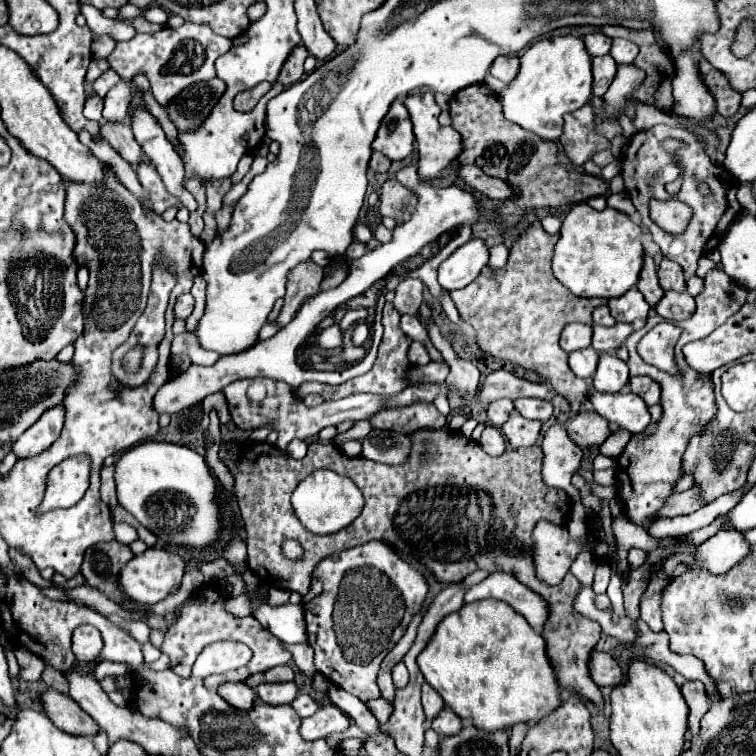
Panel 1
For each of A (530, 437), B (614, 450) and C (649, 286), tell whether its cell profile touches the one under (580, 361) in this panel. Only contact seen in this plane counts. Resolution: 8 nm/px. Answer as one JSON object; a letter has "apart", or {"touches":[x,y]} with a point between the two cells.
{"A":"apart","B":"apart","C":"apart"}

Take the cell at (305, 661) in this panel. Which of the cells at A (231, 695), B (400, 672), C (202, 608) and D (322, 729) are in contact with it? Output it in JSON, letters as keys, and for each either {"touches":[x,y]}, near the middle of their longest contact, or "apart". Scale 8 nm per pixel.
{"A":"apart","B":"apart","C":{"touches":[288,650]},"D":"apart"}

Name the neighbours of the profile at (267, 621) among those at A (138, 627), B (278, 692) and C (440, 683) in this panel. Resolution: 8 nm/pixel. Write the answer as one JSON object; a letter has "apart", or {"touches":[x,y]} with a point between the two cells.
{"A":"apart","B":"apart","C":"apart"}

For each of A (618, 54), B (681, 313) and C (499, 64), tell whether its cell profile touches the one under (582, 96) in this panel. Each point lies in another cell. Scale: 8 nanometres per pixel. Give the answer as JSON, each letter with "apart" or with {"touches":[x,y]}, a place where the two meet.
{"A":"apart","B":"apart","C":{"touches":[517,72]}}

